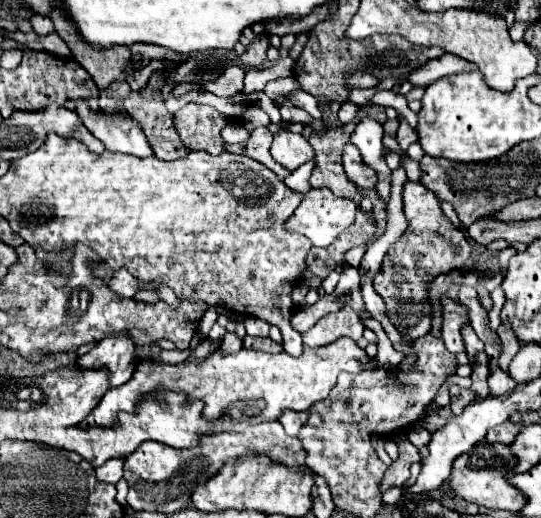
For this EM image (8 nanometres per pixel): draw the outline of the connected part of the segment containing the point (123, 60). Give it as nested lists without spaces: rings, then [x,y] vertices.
[[[62,16],[54,20],[54,26],[58,36],[72,50],[72,58],[82,68],[86,68],[86,72],[92,76],[100,92],[106,92],[116,80],[126,82],[128,76],[134,74],[128,48],[110,48],[110,52],[94,52],[94,48],[82,44],[82,40],[78,40],[78,36],[74,36],[70,28],[66,28],[66,20],[62,20]]]

